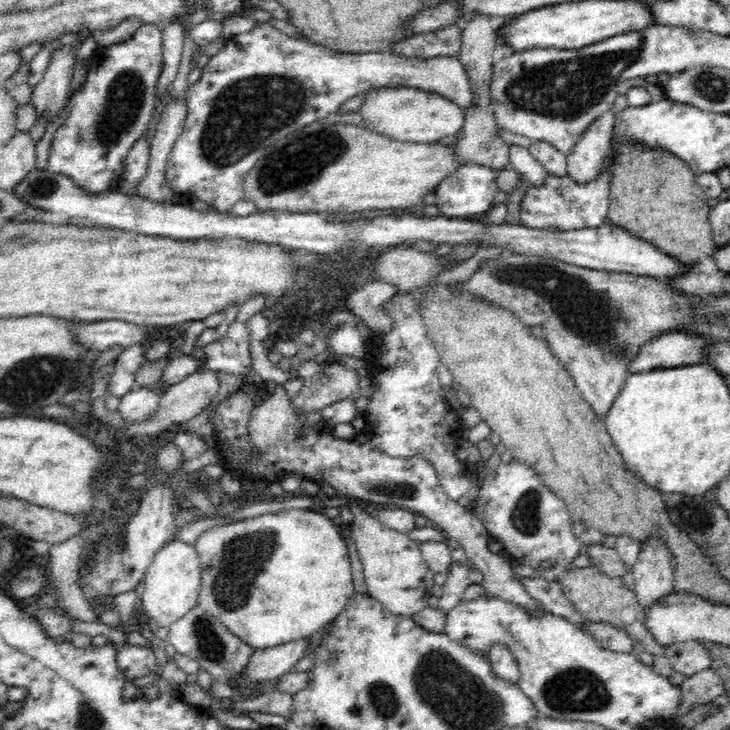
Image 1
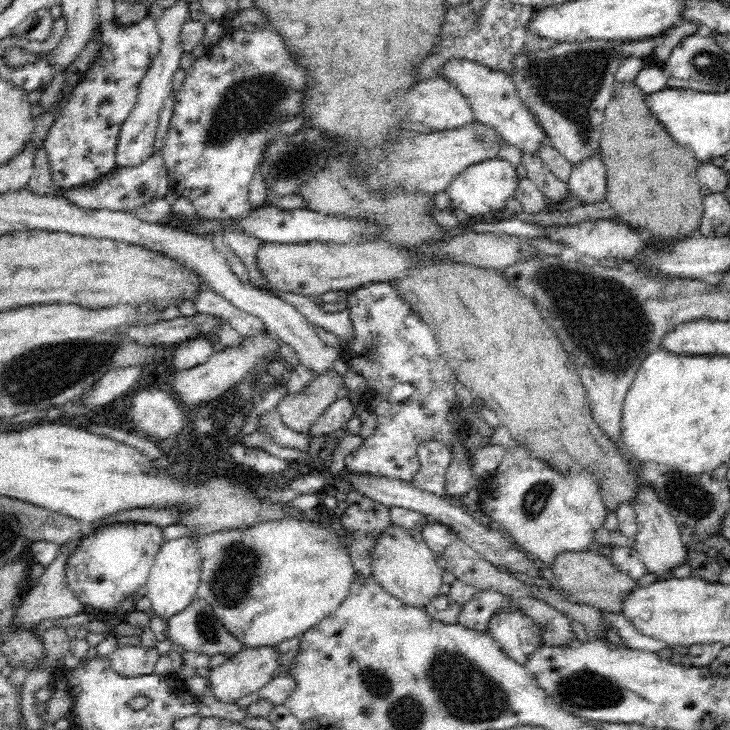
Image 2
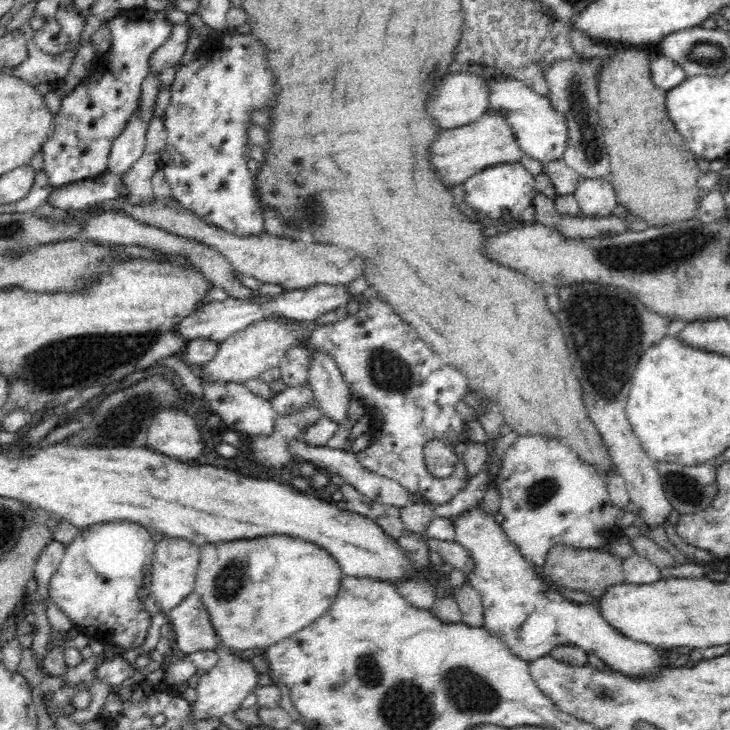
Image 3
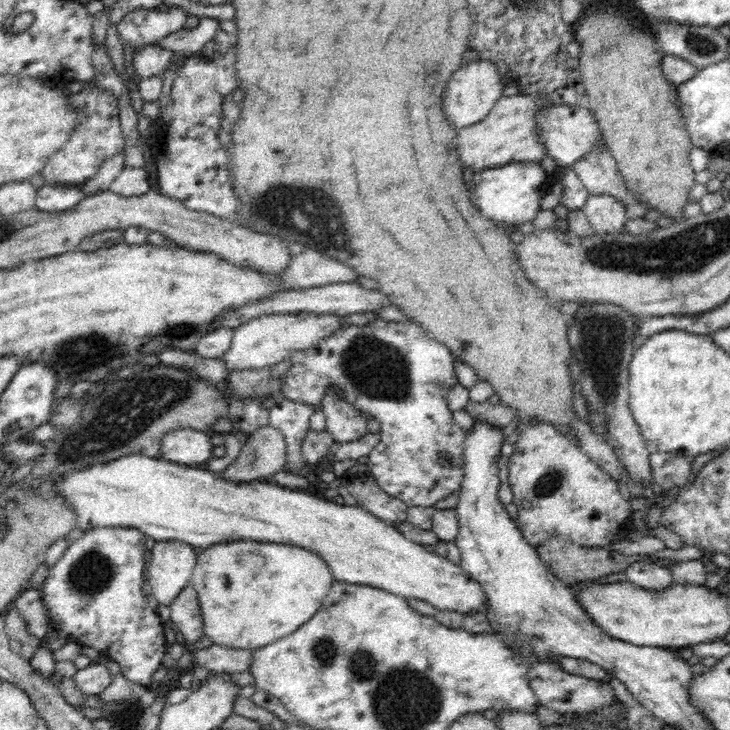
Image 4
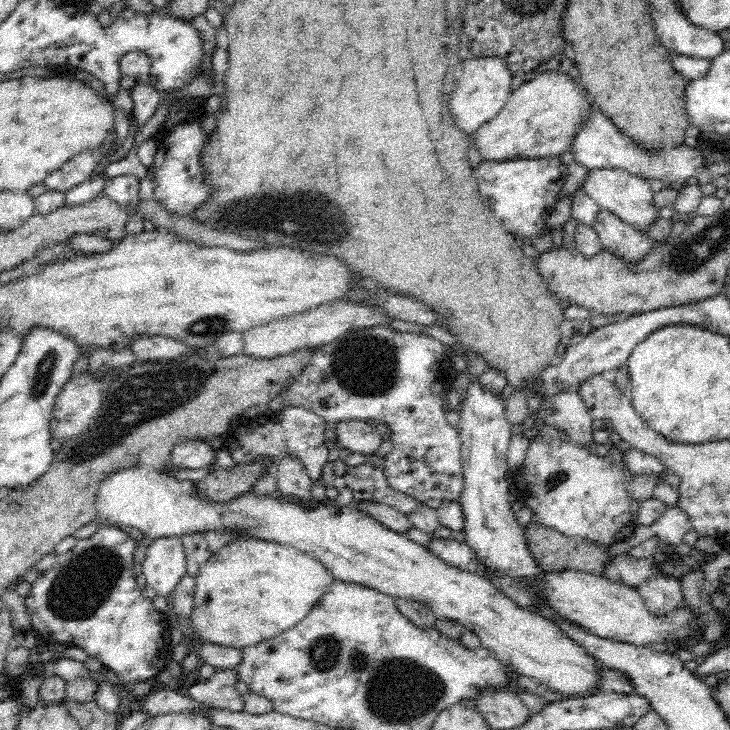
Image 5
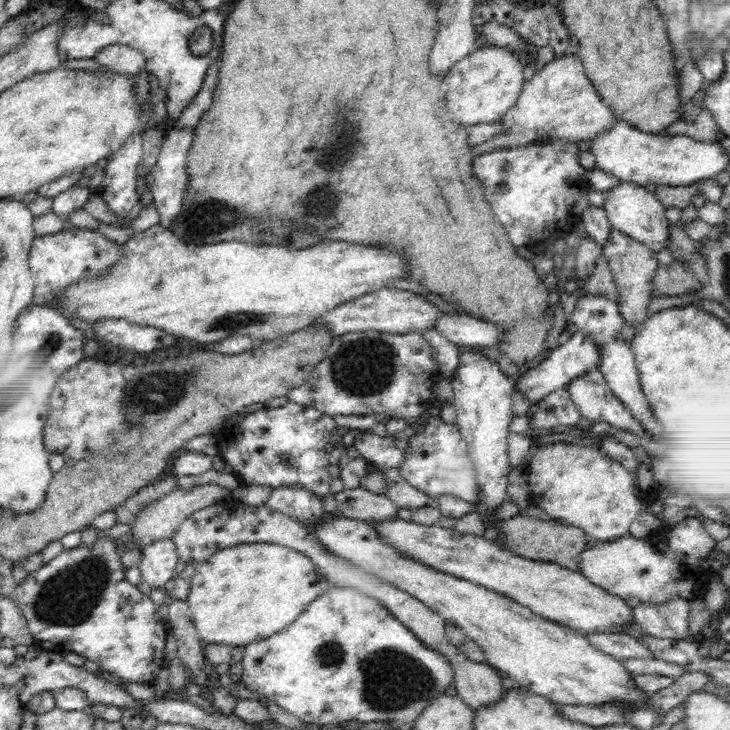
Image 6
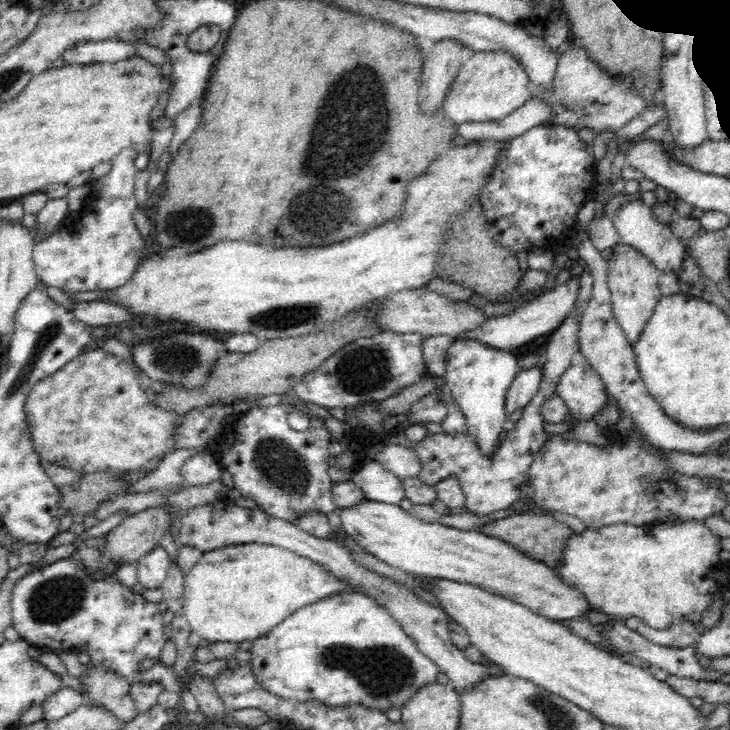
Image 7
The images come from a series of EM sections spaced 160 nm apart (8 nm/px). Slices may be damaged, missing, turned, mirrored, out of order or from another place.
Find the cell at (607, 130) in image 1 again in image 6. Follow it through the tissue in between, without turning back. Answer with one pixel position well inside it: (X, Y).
(633, 265)

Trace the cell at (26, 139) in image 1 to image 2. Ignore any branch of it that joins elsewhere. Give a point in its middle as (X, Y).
(12, 176)

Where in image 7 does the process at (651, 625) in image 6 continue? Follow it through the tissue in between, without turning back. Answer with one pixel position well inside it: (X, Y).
(682, 634)

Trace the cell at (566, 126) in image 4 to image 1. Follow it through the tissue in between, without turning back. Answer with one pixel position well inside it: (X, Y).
(262, 85)

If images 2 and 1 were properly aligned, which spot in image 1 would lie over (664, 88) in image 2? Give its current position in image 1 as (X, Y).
(666, 97)

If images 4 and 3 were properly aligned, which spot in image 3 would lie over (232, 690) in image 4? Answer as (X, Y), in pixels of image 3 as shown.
(232, 690)

